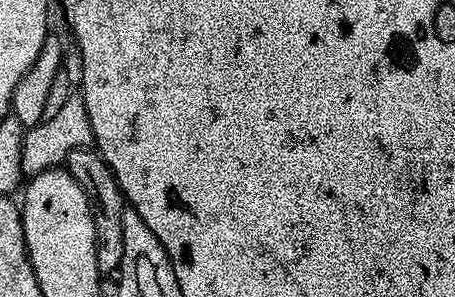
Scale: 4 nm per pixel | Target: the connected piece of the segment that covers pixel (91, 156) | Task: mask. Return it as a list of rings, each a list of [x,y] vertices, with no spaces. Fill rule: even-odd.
[[[82,146],[67,153],[65,168],[81,184],[85,196],[91,202],[91,215],[95,225],[95,247],[97,248],[97,264],[100,271],[118,271],[121,264],[121,256],[125,248],[125,240],[121,232],[121,220],[128,210],[127,199],[123,197],[121,188],[113,176],[113,172],[105,164],[99,151],[94,148]]]

